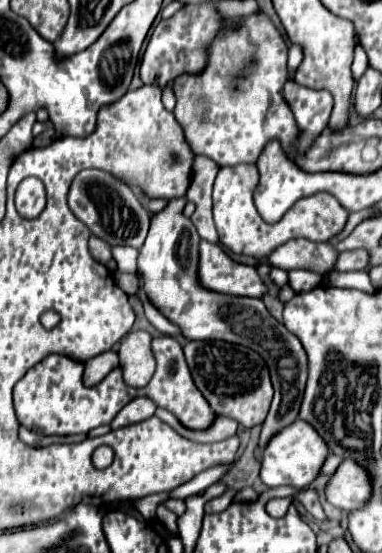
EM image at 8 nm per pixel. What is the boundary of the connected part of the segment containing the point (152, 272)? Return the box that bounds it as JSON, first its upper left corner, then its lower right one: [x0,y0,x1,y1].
[137,197,307,451]

